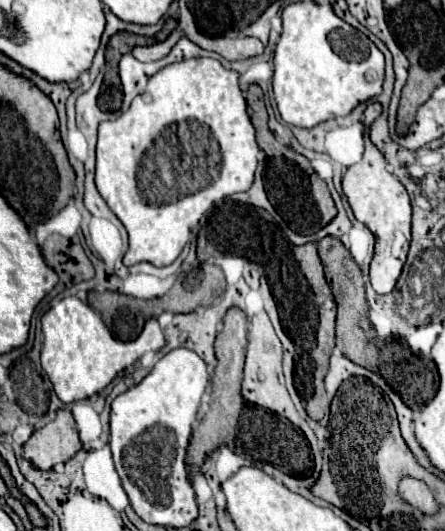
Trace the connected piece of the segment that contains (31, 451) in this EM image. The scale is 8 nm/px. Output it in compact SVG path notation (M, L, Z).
M62 409L50 423L32 433L24 445L24 459L36 469L48 471L56 463L66 463L72 459L80 449L82 443L78 439L76 421L68 409Z

